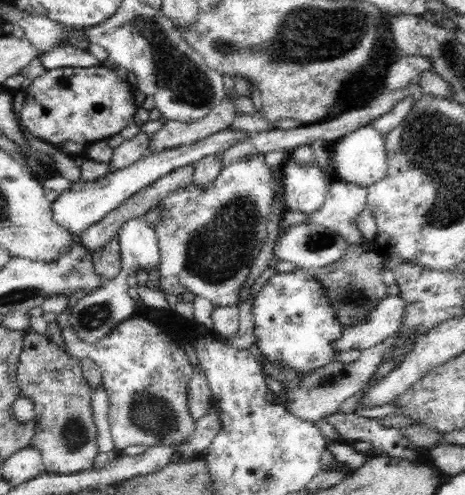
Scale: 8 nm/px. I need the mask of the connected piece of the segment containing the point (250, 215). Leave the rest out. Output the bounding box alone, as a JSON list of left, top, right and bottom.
[154,155,274,307]

